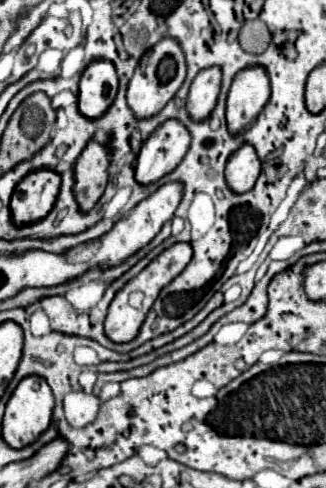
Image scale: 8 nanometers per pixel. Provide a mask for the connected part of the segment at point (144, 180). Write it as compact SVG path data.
M164 121L142 145L136 165L136 179L142 185L154 183L182 161L190 147L190 131L178 121Z

